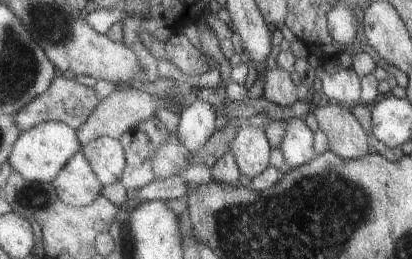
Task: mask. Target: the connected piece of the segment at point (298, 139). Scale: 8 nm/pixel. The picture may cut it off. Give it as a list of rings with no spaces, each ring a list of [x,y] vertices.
[[[300,118],[286,119],[286,134],[281,144],[281,151],[286,169],[294,169],[308,164],[316,157],[314,150],[314,132],[308,128],[308,124]]]

